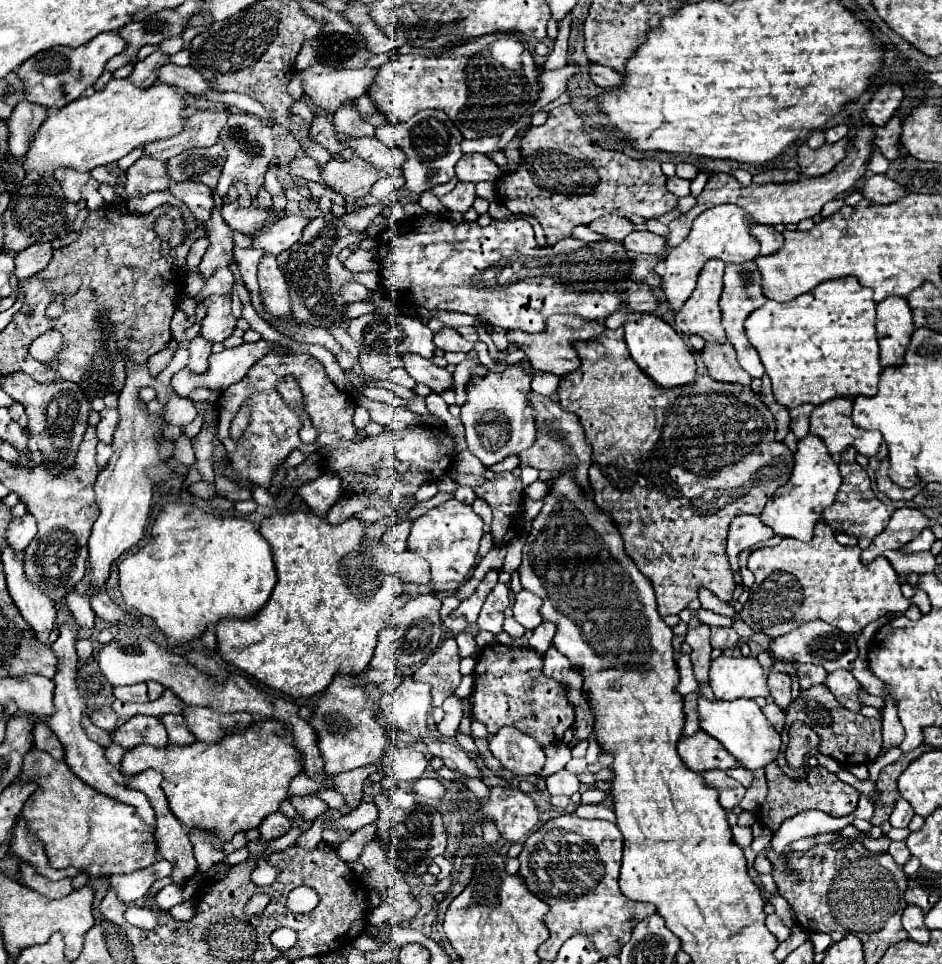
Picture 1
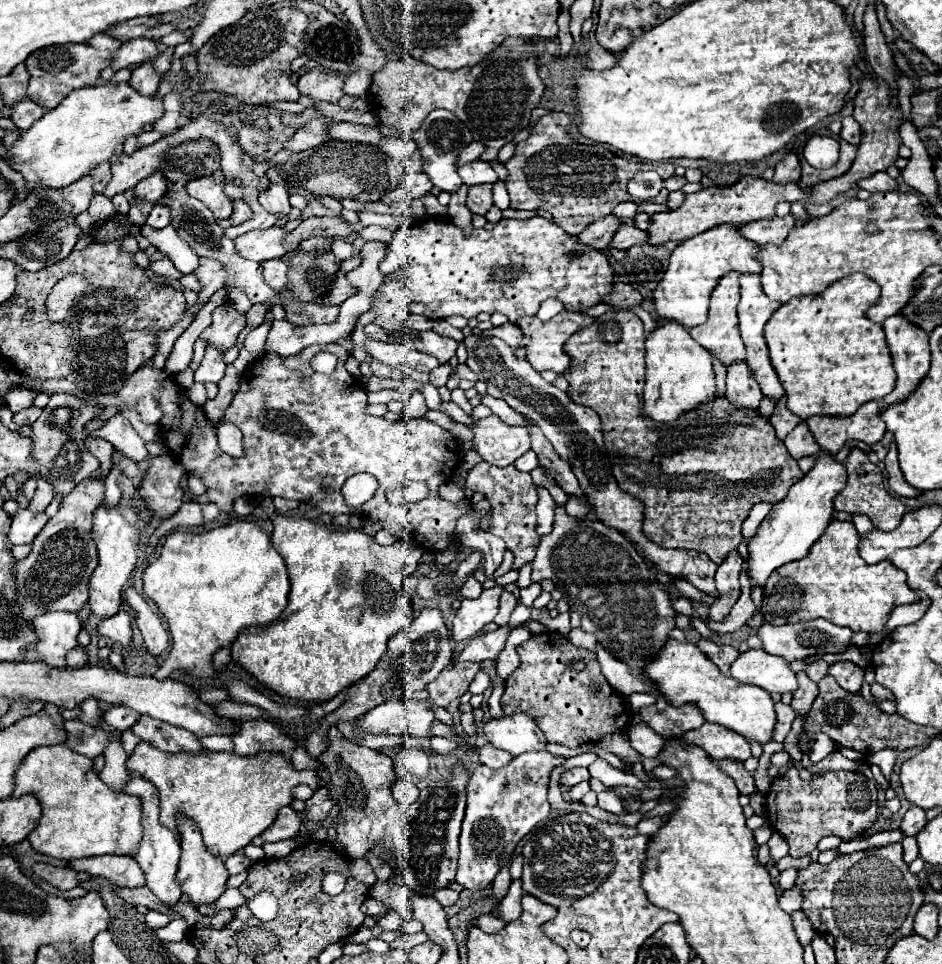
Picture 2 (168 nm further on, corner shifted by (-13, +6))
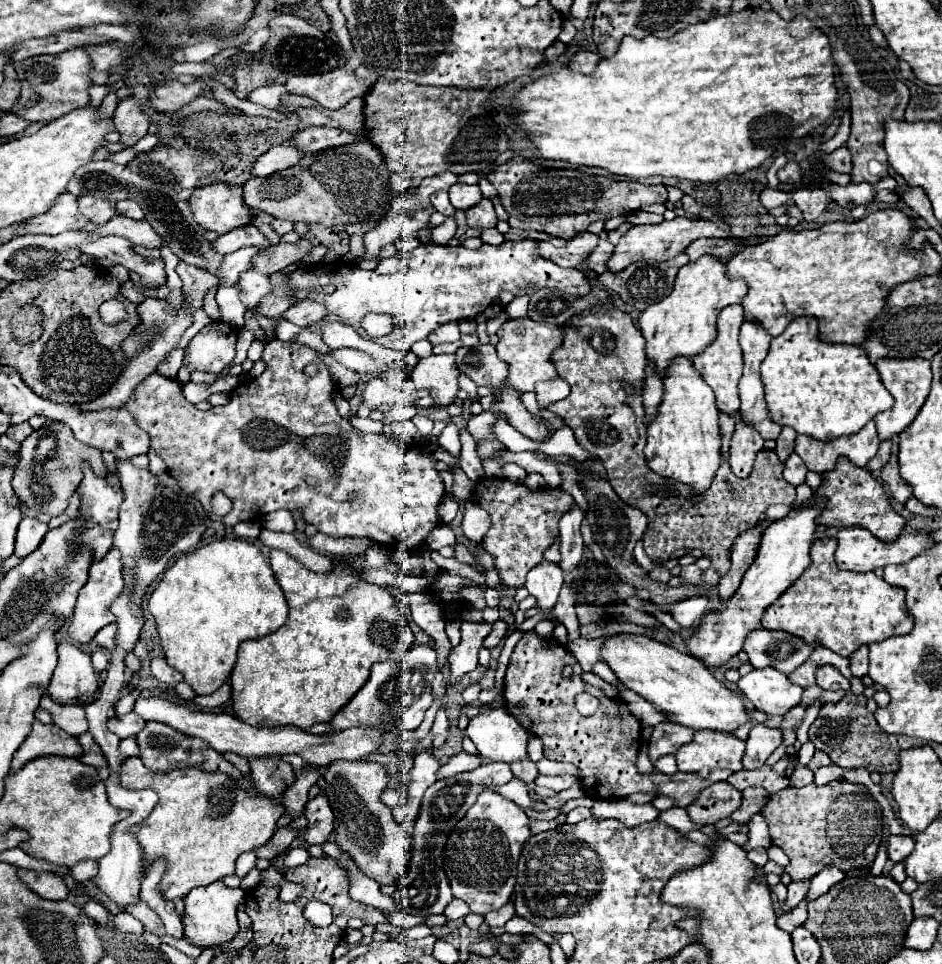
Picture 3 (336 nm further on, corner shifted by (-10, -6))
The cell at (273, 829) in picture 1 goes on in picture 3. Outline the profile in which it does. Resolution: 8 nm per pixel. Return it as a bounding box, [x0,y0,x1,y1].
[254,826,294,858]

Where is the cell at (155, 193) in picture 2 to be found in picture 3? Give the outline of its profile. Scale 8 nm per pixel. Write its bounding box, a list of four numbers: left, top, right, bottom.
[116,200,144,220]

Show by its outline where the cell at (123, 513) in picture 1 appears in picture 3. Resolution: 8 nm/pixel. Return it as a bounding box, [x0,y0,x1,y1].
[68,548,124,644]

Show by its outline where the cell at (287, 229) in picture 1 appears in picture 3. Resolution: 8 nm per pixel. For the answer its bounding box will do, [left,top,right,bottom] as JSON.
[220,248,260,286]

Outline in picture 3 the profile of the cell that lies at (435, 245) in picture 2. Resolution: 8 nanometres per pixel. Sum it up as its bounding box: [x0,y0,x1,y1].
[288,240,590,352]

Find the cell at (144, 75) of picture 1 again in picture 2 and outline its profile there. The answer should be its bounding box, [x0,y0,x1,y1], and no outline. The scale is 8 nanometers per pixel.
[129,62,161,96]

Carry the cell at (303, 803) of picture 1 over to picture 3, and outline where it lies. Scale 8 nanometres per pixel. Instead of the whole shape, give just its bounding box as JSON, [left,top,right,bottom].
[304,794,334,844]

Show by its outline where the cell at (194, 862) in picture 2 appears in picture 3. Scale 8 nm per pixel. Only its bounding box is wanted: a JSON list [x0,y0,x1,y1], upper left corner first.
[182,882,246,948]

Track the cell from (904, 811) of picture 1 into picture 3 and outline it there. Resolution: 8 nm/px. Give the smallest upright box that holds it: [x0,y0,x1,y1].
[888,836,914,864]

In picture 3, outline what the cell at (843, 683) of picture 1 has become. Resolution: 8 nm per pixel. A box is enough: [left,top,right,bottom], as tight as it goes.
[816,664,850,692]

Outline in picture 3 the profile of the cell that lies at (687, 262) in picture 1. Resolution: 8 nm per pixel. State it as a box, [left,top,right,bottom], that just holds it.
[638,256,748,378]

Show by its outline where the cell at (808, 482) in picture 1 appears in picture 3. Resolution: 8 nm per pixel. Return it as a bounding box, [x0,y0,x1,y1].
[686,498,826,668]

